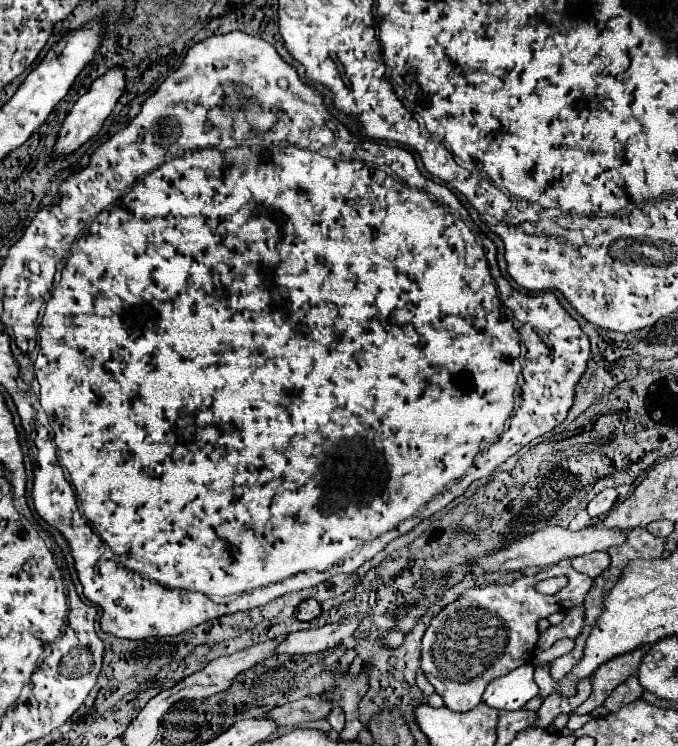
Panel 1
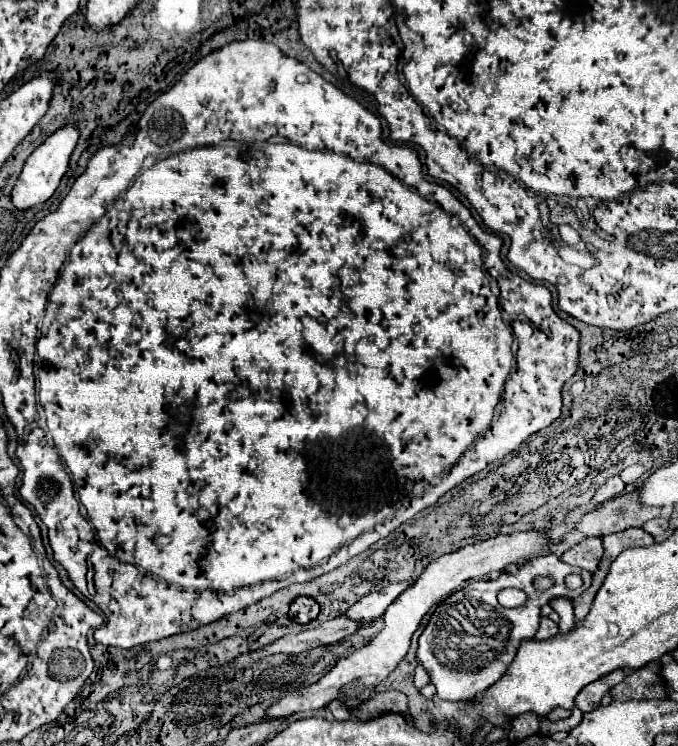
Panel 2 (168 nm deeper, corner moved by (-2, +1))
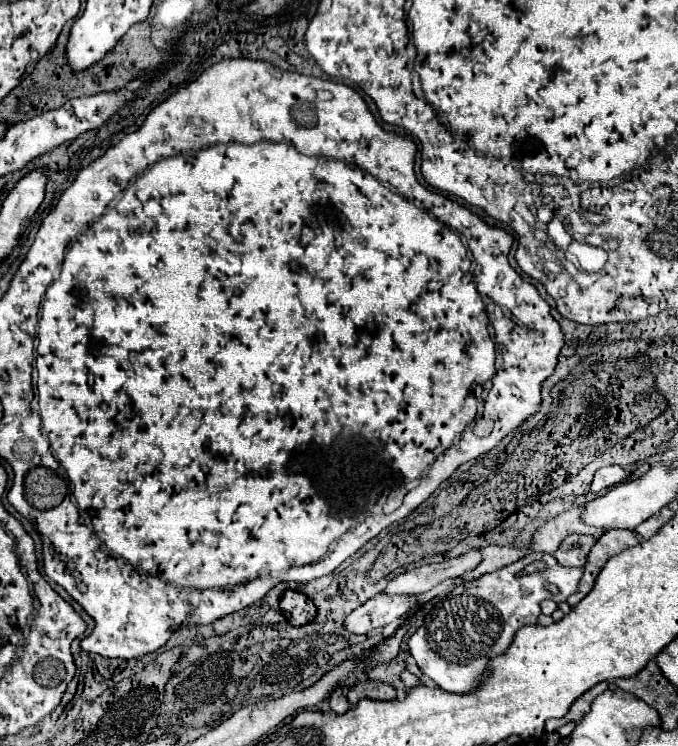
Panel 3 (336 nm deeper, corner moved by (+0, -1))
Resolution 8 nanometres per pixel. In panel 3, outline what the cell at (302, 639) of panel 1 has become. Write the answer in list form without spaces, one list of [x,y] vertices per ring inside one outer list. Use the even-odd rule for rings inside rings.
[[[468,551],[462,557],[448,559],[434,565],[422,565],[412,571],[400,573],[388,581],[384,593],[386,595],[412,595],[418,597],[430,591],[444,579],[454,579],[468,569],[474,569],[480,563],[480,551]]]

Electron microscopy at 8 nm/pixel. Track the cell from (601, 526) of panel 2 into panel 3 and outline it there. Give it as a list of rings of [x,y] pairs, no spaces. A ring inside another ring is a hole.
[[[574,507],[570,511],[564,511],[562,515],[550,519],[546,525],[538,527],[538,531],[532,537],[532,551],[546,551],[546,553],[554,553],[554,549],[560,547],[560,543],[572,535],[572,533],[580,533],[580,535],[594,535],[596,539],[604,533],[598,527],[590,527],[582,521],[582,507]]]

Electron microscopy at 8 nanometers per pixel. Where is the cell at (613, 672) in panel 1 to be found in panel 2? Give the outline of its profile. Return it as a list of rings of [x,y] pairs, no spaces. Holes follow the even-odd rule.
[[[612,671],[612,675],[606,675],[606,677],[602,677],[600,681],[596,681],[596,683],[592,683],[592,685],[584,687],[584,691],[580,691],[580,695],[576,697],[576,703],[574,703],[574,705],[576,705],[582,713],[594,711],[594,709],[600,705],[602,697],[604,697],[616,683],[620,683],[622,679],[624,679],[624,671]]]

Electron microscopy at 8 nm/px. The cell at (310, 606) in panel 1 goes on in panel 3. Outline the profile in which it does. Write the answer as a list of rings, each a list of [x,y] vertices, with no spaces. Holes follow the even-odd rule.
[[[286,591],[280,599],[280,609],[282,615],[288,619],[288,623],[294,627],[302,627],[316,617],[314,603],[298,591]]]

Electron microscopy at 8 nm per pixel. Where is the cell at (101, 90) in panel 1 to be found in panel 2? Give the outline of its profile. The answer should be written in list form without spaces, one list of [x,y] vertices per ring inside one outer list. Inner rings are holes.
[[[66,125],[62,127],[60,131],[56,131],[52,137],[48,137],[28,159],[26,159],[26,165],[20,173],[20,177],[16,179],[14,183],[14,189],[12,189],[12,205],[18,209],[18,211],[28,211],[32,209],[34,205],[38,203],[44,203],[52,197],[52,193],[56,191],[56,187],[60,185],[60,179],[62,175],[66,173],[68,169],[68,159],[76,147],[76,141],[78,141],[78,135],[80,135],[80,129],[76,125]]]

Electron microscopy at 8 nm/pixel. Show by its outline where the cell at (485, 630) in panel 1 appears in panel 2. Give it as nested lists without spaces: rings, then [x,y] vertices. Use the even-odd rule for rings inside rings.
[[[540,555],[536,559],[528,559],[528,563],[516,567],[514,571],[504,571],[496,581],[474,581],[464,589],[454,591],[448,599],[444,599],[444,603],[436,607],[418,639],[418,661],[430,675],[430,683],[436,687],[438,697],[446,701],[468,701],[480,697],[506,673],[520,643],[536,635],[540,607],[562,595],[576,599],[590,587],[590,583],[592,573],[566,565],[556,555]],[[570,573],[578,573],[584,581],[584,585],[576,591],[570,591],[564,585],[564,577]],[[538,575],[552,577],[554,585],[544,591],[536,589],[534,577]],[[504,587],[522,589],[528,595],[528,601],[516,609],[500,607],[496,595]]]

